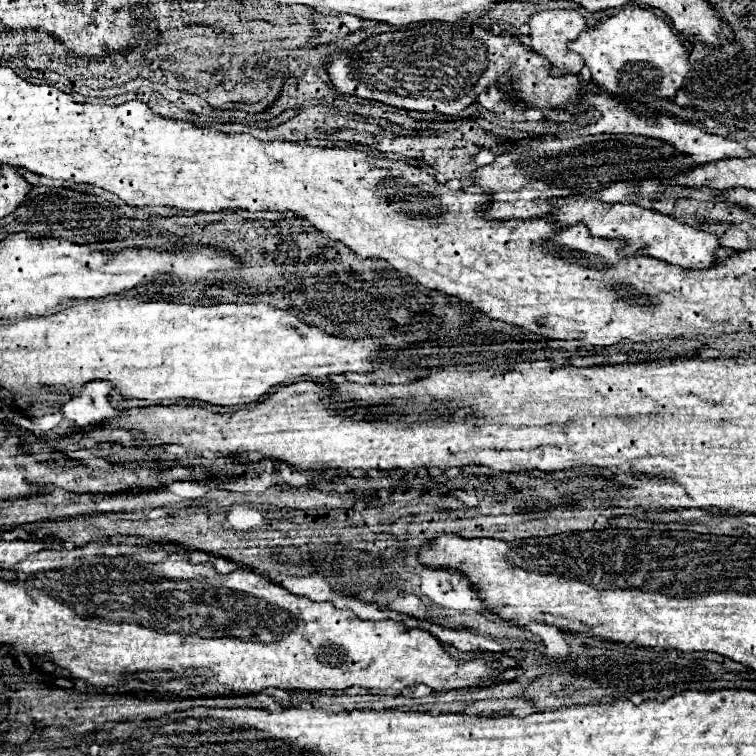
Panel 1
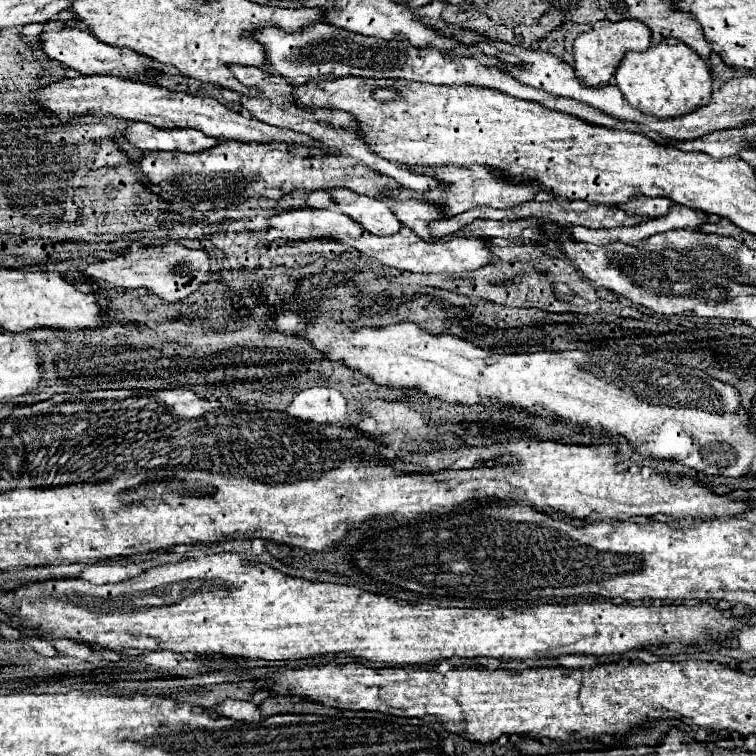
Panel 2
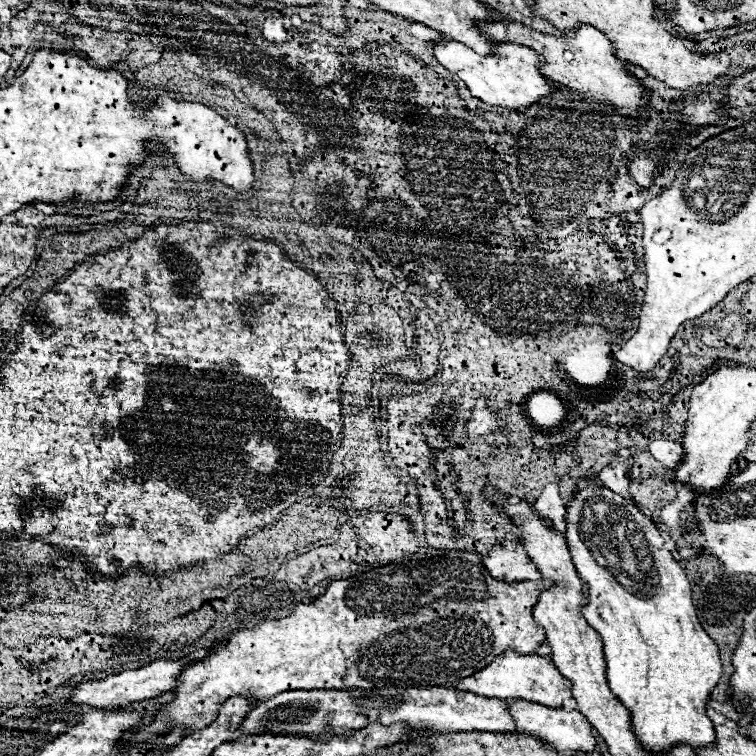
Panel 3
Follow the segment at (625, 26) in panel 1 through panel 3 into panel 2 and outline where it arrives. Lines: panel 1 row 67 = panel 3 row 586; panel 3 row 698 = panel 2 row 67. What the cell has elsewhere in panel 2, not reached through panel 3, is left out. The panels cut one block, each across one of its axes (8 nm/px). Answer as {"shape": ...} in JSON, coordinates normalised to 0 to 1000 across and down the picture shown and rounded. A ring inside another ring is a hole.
{"shape":[[[876,53],[852,69],[831,69],[815,93],[815,111],[825,130],[852,151],[894,156],[939,135],[942,98],[937,85],[905,56]]]}

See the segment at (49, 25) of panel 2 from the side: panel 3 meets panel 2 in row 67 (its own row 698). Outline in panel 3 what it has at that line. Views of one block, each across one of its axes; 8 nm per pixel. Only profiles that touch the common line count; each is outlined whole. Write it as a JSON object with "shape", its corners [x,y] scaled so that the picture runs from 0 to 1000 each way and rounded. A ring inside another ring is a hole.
{"shape":[[[235,870],[235,873],[206,873],[196,881],[180,884],[180,886],[164,886],[159,892],[146,892],[135,899],[116,899],[116,902],[106,902],[95,910],[90,929],[98,931],[116,931],[122,937],[156,937],[156,934],[169,934],[175,929],[185,929],[190,923],[206,923],[214,921],[220,915],[225,915],[233,907],[233,894],[238,892],[238,884],[243,884],[246,878],[254,878],[257,873],[246,873],[246,870]]]}

